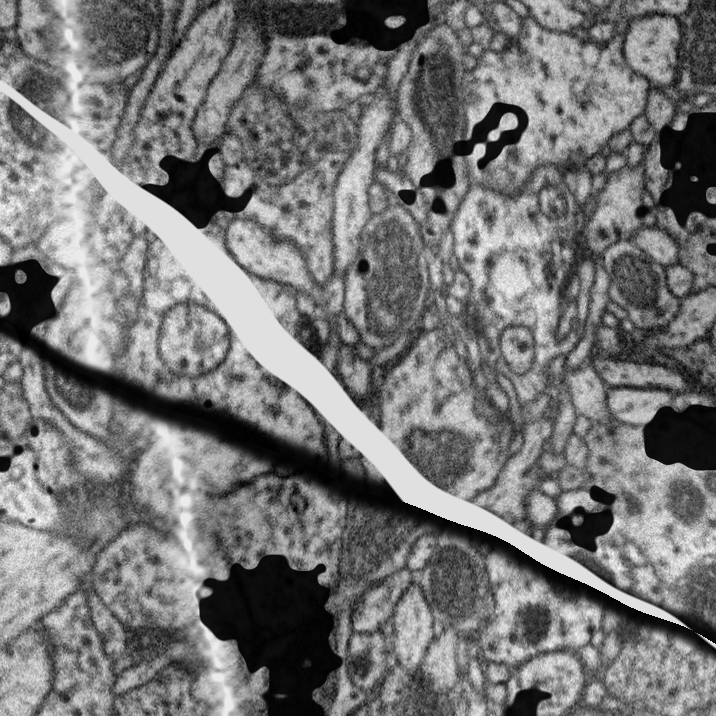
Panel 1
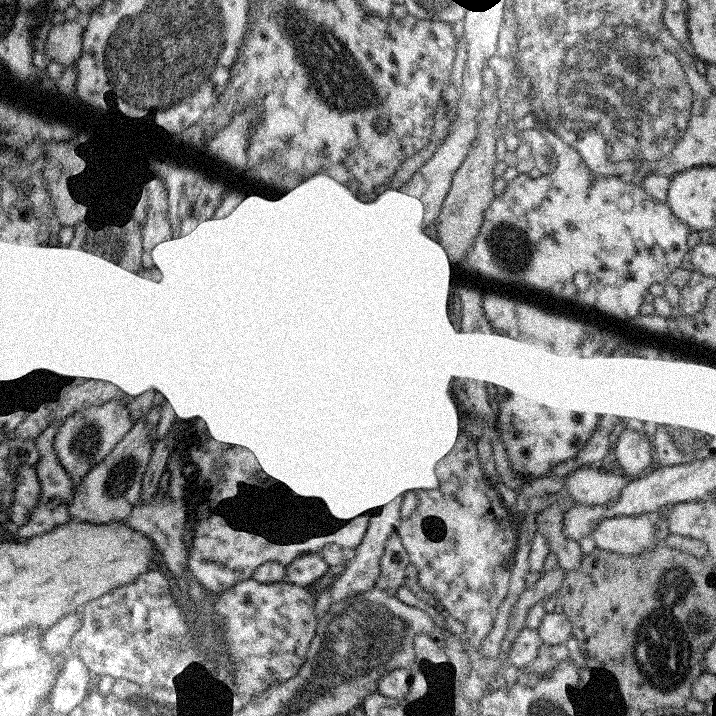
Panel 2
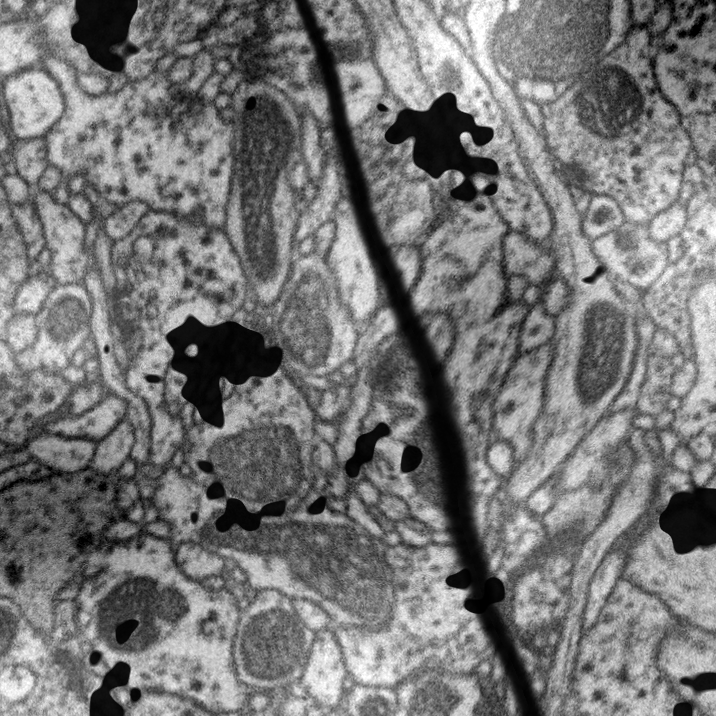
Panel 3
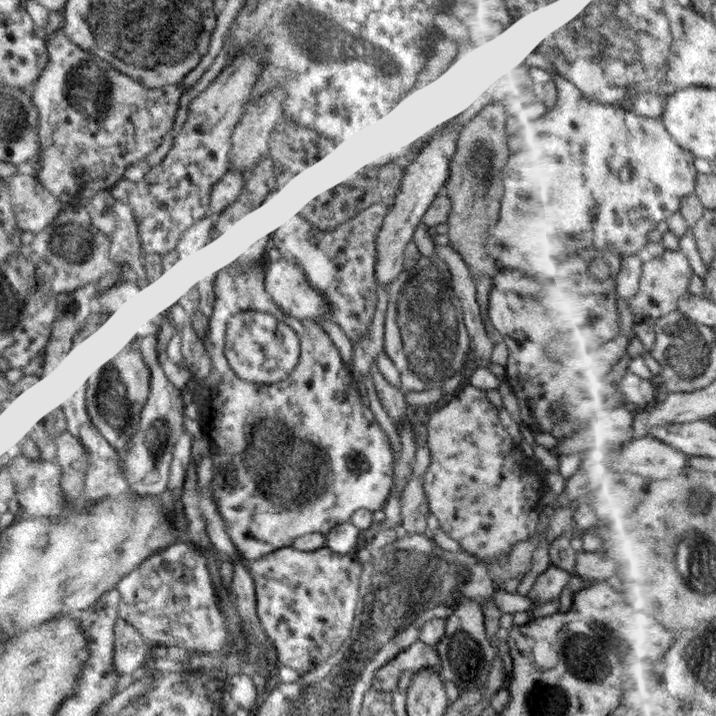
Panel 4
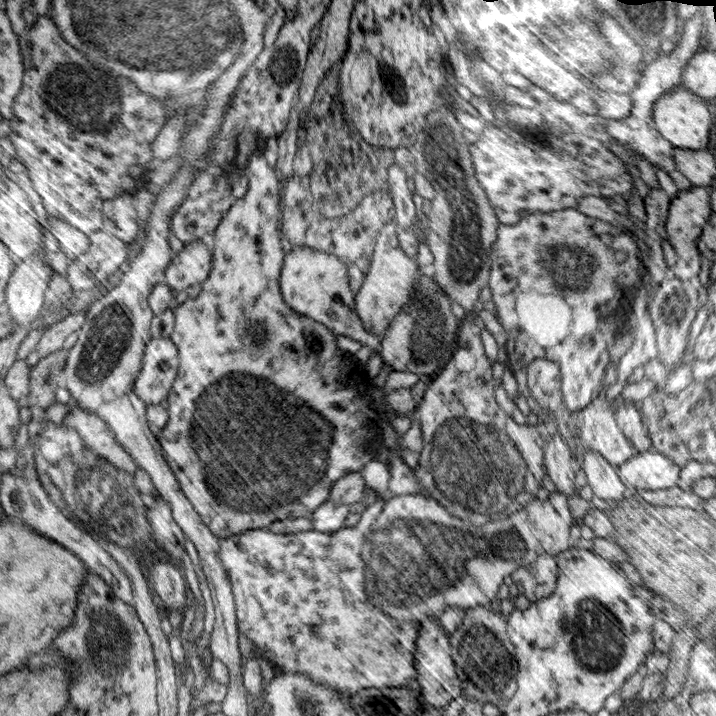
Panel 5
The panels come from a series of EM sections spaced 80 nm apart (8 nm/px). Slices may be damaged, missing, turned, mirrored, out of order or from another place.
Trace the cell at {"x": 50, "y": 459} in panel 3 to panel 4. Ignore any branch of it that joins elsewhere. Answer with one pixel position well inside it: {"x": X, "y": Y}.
{"x": 646, "y": 456}

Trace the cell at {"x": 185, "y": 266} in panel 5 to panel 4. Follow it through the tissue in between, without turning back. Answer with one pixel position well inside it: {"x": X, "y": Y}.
{"x": 191, "y": 245}

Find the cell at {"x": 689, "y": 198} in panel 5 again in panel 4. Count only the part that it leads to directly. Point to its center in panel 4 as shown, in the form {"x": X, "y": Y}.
{"x": 665, "y": 281}

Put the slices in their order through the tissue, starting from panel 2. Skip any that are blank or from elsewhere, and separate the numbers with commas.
2, 4, 1, 3, 5

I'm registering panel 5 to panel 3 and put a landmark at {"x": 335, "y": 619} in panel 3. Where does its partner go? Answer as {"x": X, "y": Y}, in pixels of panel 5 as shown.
{"x": 420, "y": 623}

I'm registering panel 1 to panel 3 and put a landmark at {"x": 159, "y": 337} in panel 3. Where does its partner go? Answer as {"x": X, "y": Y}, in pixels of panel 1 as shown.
{"x": 539, "y": 297}

